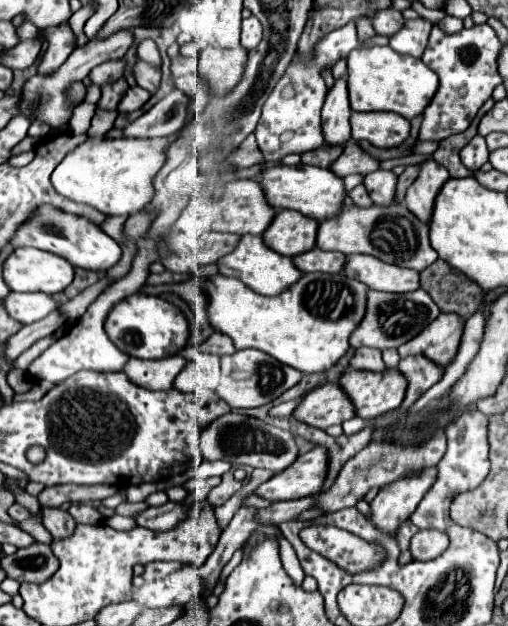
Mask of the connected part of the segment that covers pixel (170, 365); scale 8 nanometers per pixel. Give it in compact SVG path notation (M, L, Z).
M172 355L166 359L154 359L154 361L130 357L122 371L128 375L128 379L134 379L134 383L140 387L168 391L172 389L174 377L182 371L184 365L186 365L186 359L180 355Z

